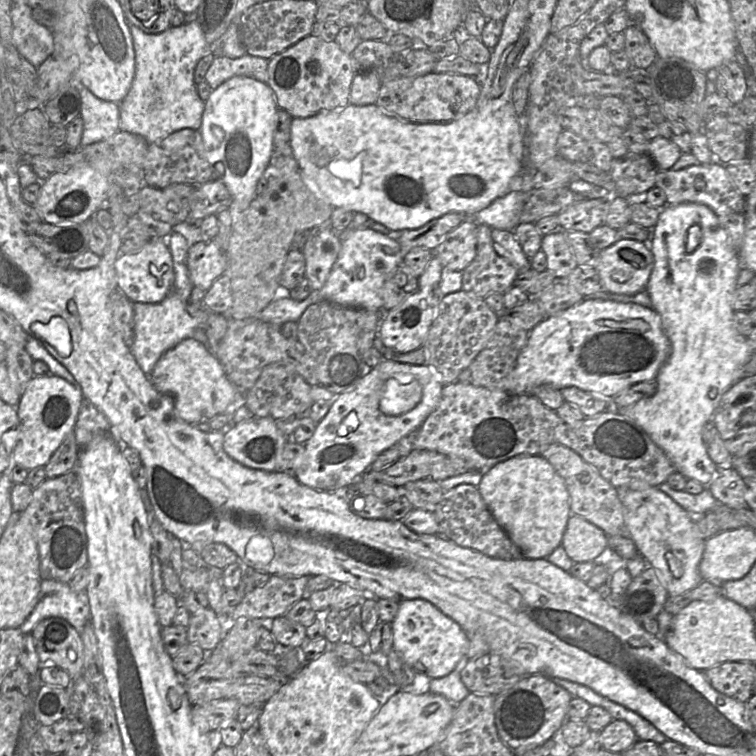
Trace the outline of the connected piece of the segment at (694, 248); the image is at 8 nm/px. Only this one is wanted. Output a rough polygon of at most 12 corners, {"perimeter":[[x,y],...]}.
{"perimeter":[[667,204],[645,291],[670,355],[617,412],[706,487],[703,441],[754,352],[716,214]]}

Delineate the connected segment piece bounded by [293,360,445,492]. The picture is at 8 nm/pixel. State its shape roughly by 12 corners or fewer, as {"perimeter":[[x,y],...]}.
{"perimeter":[[382,360],[336,396],[293,475],[350,486],[419,429],[444,386]]}

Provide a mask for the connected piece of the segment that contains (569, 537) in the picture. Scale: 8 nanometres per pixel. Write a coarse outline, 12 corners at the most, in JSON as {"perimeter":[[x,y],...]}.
{"perimeter":[[571,515],[561,545],[576,562],[609,547],[603,530]]}

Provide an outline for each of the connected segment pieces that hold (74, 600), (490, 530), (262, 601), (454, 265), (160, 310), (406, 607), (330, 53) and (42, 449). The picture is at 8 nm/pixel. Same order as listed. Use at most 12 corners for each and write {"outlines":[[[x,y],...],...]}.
{"outlines":[[[42,580],[38,601],[19,629],[32,633],[52,617],[81,634],[91,619],[86,592]],[[477,486],[444,491],[438,534],[496,559],[524,558]],[[270,575],[231,618],[275,618],[305,596],[311,576]],[[464,221],[433,251],[463,271],[476,256],[477,225]],[[167,239],[173,289],[133,303],[130,350],[146,375],[166,351],[199,329],[186,309],[194,287],[188,242]],[[424,599],[399,601],[393,649],[415,672],[451,673],[462,627]],[[308,35],[268,59],[292,117],[350,103],[357,73],[335,41]],[[33,376],[16,407],[12,461],[44,467],[83,399],[59,376]]]}

